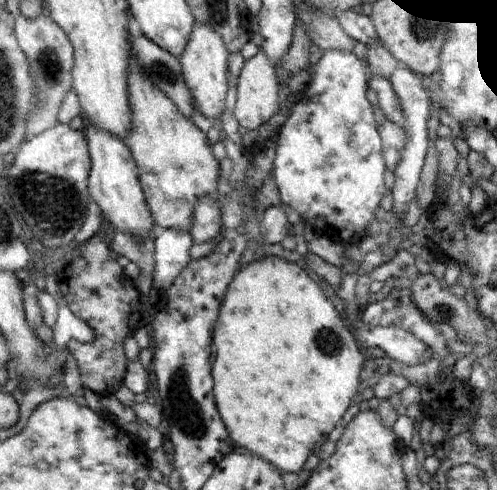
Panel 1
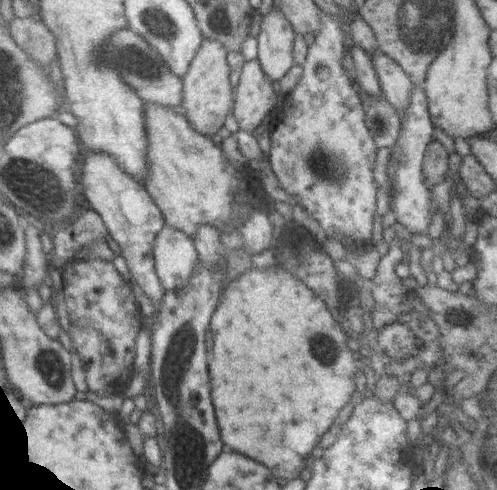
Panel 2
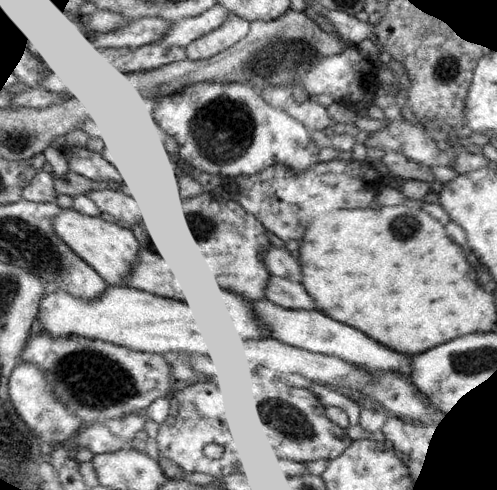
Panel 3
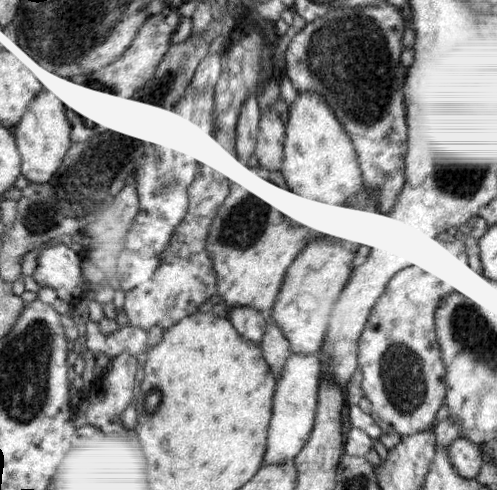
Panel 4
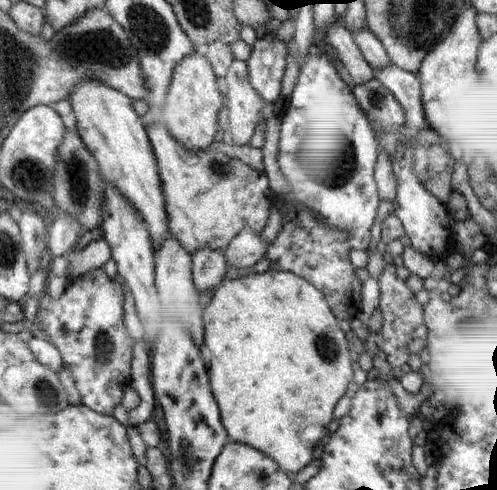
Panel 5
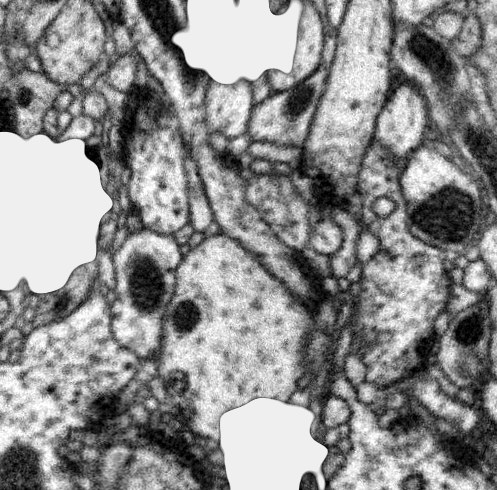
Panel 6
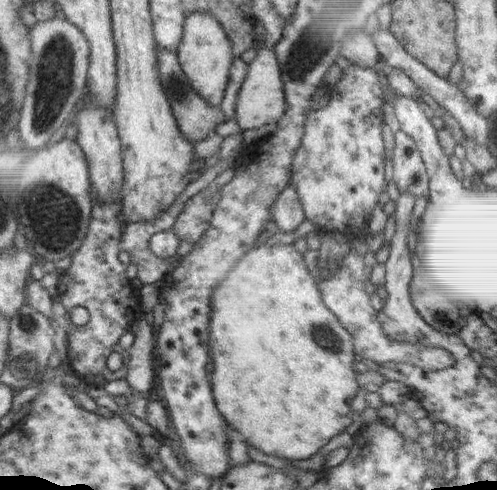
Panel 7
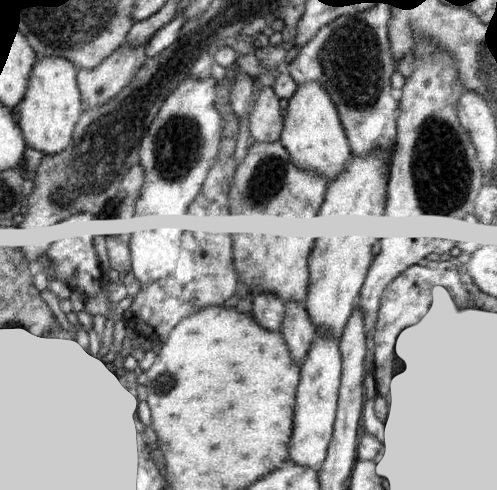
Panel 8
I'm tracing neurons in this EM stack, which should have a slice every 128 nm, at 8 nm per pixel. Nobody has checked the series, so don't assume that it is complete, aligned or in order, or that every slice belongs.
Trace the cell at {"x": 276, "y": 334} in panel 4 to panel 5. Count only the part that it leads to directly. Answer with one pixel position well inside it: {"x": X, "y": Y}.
{"x": 209, "y": 264}

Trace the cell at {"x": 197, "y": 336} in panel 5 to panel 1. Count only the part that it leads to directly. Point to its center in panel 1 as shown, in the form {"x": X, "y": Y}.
{"x": 173, "y": 246}

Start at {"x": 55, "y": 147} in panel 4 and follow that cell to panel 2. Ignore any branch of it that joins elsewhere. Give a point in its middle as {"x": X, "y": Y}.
{"x": 457, "y": 90}

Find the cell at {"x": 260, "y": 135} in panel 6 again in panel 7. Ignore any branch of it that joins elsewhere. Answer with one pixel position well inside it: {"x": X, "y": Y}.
{"x": 199, "y": 121}

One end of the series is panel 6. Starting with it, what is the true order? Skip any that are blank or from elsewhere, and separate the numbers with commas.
6, 7, 1, 2, 5, 3, 8, 4

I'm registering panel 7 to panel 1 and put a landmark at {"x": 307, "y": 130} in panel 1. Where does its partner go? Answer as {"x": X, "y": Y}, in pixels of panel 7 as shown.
{"x": 316, "y": 126}

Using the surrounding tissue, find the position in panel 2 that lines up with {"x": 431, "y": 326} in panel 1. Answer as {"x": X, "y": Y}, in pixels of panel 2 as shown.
{"x": 433, "y": 328}

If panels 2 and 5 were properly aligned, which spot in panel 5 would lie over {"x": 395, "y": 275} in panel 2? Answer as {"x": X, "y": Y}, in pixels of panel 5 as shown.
{"x": 398, "y": 276}

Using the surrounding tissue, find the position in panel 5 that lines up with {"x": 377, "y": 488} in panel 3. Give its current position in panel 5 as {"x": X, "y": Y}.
{"x": 84, "y": 465}

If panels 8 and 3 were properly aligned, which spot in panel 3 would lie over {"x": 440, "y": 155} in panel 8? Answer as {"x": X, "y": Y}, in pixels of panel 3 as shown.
{"x": 66, "y": 377}

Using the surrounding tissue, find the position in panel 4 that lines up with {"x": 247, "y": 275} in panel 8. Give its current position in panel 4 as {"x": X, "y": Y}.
{"x": 229, "y": 278}

